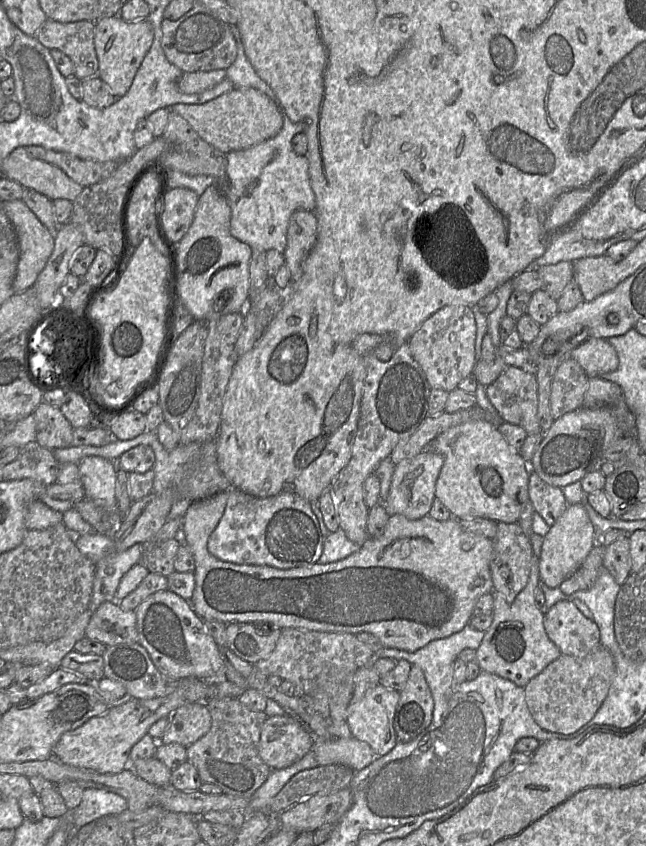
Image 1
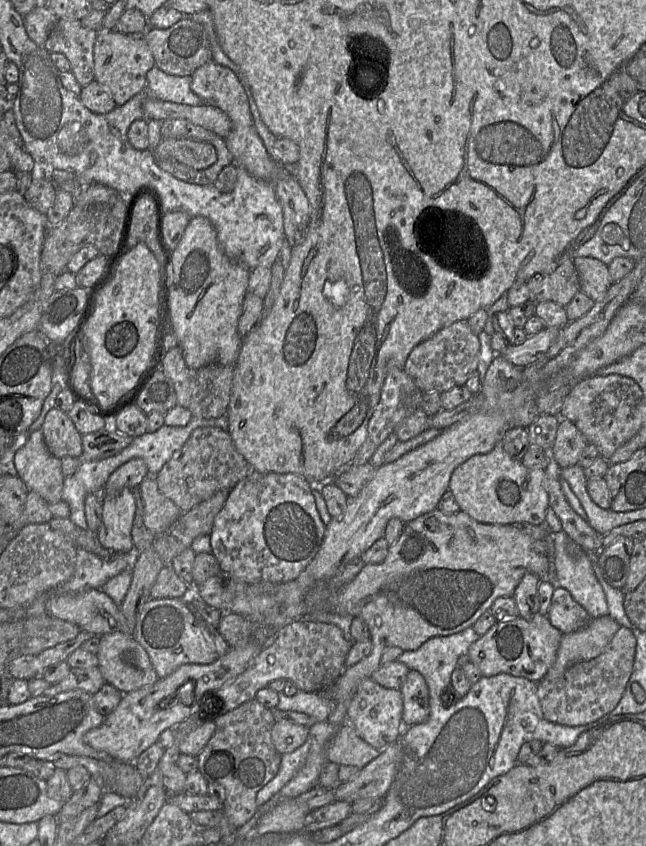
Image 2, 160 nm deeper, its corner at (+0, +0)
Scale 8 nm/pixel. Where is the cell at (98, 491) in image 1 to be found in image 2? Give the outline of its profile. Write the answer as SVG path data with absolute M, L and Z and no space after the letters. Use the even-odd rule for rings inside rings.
M123 488L116 496L104 495L102 521L96 536L105 548L129 552L134 548L131 530L136 514L136 500L131 488Z

